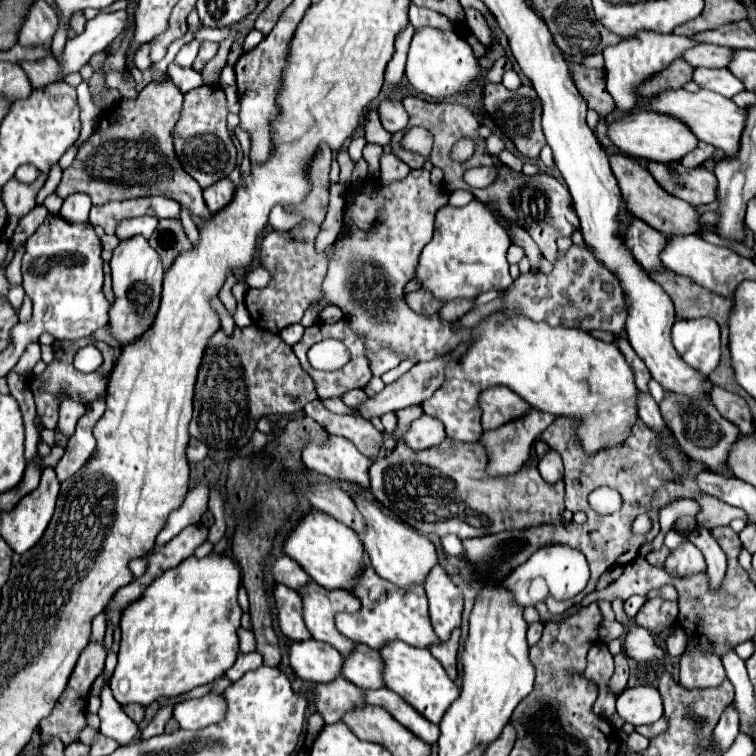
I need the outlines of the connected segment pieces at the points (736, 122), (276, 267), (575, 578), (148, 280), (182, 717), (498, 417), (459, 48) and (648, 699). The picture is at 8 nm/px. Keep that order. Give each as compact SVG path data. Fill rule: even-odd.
M677 88L675 92L663 92L663 96L653 96L647 110L683 120L683 124L687 124L687 128L691 128L691 132L699 140L703 140L715 148L721 148L725 152L725 156L733 156L735 150L739 148L739 136L741 136L741 130L745 124L745 110L737 108L729 98L725 98L721 94L715 94L709 90L699 90L699 92L691 94L683 88Z
M303 222L301 226L291 228L287 234L283 232L269 232L259 248L261 266L273 272L273 280L267 288L249 288L245 294L245 306L251 314L255 326L279 334L283 328L291 326L293 322L301 322L305 310L311 302L323 298L323 278L327 274L333 246L327 246L323 252L317 252L315 240L321 232L321 224Z
M553 544L553 546L539 548L539 552L535 552L525 564L515 568L515 572L511 572L507 576L507 580L503 580L501 586L513 594L513 598L519 606L533 606L533 600L527 594L527 588L529 588L531 580L537 578L537 576L541 576L547 582L551 596L555 596L557 600L565 600L565 598L571 598L571 596L579 594L587 586L589 566L587 566L587 560L581 552L577 552L577 550L573 550L565 544Z
M143 236L125 238L113 250L111 258L111 276L113 276L113 292L115 304L109 310L109 324L111 334L121 342L127 344L141 336L153 322L159 300L161 300L161 280L163 280L163 266L159 254L149 246Z
M207 694L203 698L179 702L173 710L173 718L177 720L181 730L201 730L213 722L223 720L223 712L225 712L223 698Z
M507 386L487 388L479 396L479 408L483 412L481 426L483 430L495 430L507 420L515 420L529 410L529 404Z
M421 28L415 32L409 58L407 58L407 80L417 92L433 98L445 98L455 94L465 94L479 76L479 62L473 56L471 46L453 30Z
M653 686L625 688L617 696L617 714L633 726L657 722L663 716L663 704L657 688Z

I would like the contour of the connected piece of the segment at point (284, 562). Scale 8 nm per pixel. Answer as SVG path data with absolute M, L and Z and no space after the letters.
M289 556L277 558L271 564L271 574L273 574L275 582L285 584L285 586L289 586L293 590L297 590L299 586L303 586L303 584L309 582L309 576L303 572L303 568L295 560L291 560Z

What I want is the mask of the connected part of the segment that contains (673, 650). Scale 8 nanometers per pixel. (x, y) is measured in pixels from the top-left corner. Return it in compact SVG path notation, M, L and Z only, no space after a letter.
M675 624L675 626L673 626L673 632L671 632L669 640L667 640L667 654L671 654L671 656L681 656L683 652L685 652L685 634L683 634L683 630Z

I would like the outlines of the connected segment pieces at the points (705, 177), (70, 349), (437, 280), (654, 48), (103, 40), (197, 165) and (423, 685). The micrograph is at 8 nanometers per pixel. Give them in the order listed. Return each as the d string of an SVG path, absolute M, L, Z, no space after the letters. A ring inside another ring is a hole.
M649 162L647 170L659 186L693 206L715 200L715 176L705 166L685 168L681 162Z
M83 338L83 340L73 340L73 342L71 342L71 340L53 342L53 352L55 352L55 358L53 358L53 362L45 368L45 372L39 374L39 376L31 376L31 378L27 380L27 384L29 384L29 388L31 388L33 396L35 396L37 414L43 418L43 424L45 424L45 428L49 428L49 430L55 430L55 428L57 428L57 420L59 420L59 414L57 414L57 412L59 412L59 402L61 402L61 400L57 400L55 394L57 394L57 392L63 392L63 394L65 394L63 398L75 398L75 400L81 400L81 402L85 402L85 404L91 404L93 400L99 398L99 394L105 394L111 368L113 368L113 364L115 364L117 356L119 356L119 350L111 350L105 342L99 342L99 340L95 340L95 338ZM87 344L95 344L95 346L99 344L99 350L101 350L101 354L103 354L103 364L101 364L95 372L91 372L91 374L83 374L83 372L79 372L79 370L73 368L73 356L77 354L79 348L83 348L83 346L87 346Z
M473 200L463 208L443 206L435 216L433 240L419 256L415 278L421 282L421 288L429 290L441 302L451 302L455 298L471 300L491 289L503 292L513 282L506 258L509 244L507 232L483 204Z
M639 32L639 36L631 36L631 40L621 40L619 44L607 46L603 50L605 58L605 76L607 76L607 92L613 96L615 104L623 110L629 112L637 104L637 94L635 86L643 82L645 78L657 74L665 66L669 66L673 60L677 60L687 48L695 46L697 42L687 38L687 36L677 36L677 34L657 34L657 32Z
M119 10L109 14L101 12L93 20L89 20L81 34L67 40L61 56L57 58L61 66L61 74L69 76L73 72L79 72L93 54L103 52L117 36L123 34L127 26L127 18L129 14L125 10Z
M199 86L185 94L181 118L173 130L175 152L181 166L201 184L201 188L227 178L237 162L237 148L227 132L225 92L217 86Z
M387 642L379 650L383 658L383 682L387 688L397 692L407 704L411 704L419 714L423 714L427 720L439 724L443 712L451 706L451 700L459 696L459 688L453 684L453 680L447 676L439 660L431 656L427 648L415 648L405 642Z

